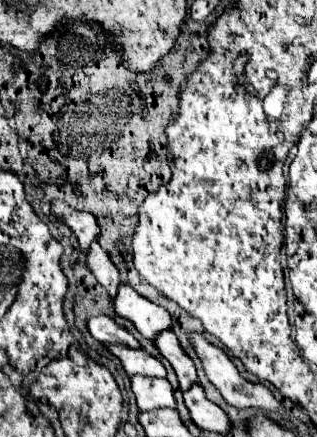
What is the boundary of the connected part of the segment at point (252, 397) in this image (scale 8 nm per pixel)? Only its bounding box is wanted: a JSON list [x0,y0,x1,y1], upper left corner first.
[189,333,285,413]

